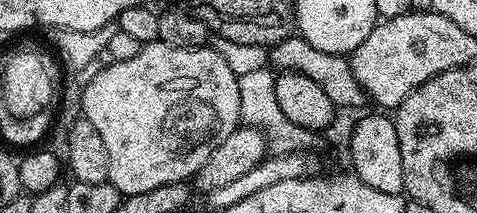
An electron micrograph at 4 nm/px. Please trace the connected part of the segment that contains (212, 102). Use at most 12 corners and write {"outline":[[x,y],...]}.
{"outline":[[144,44],[83,88],[123,196],[240,127],[222,51]]}

